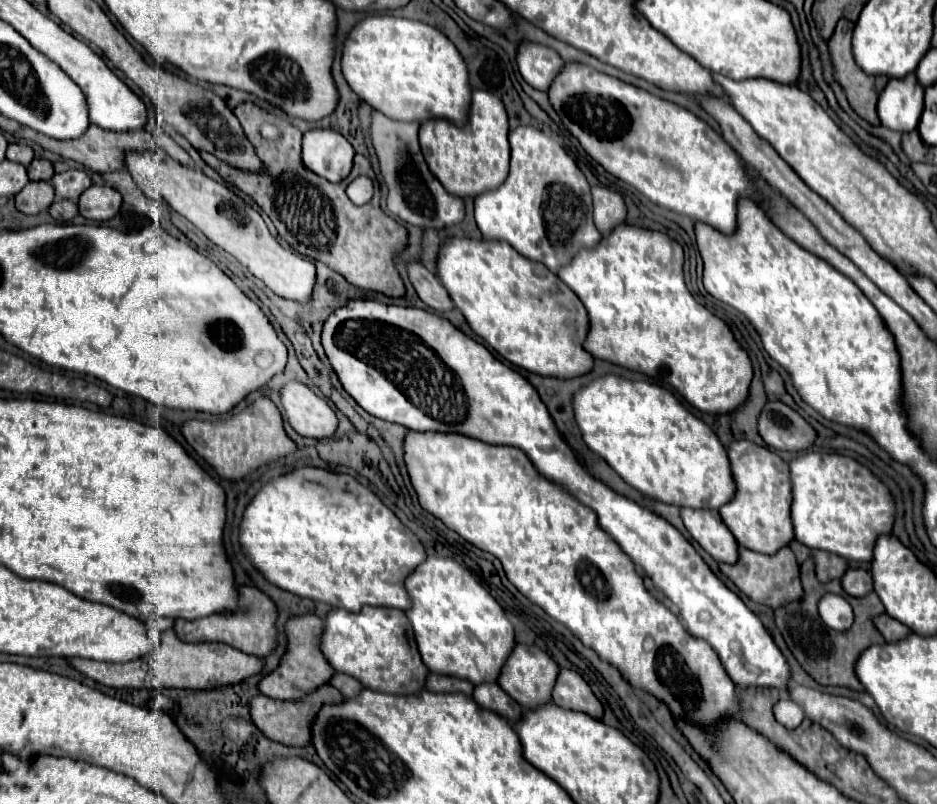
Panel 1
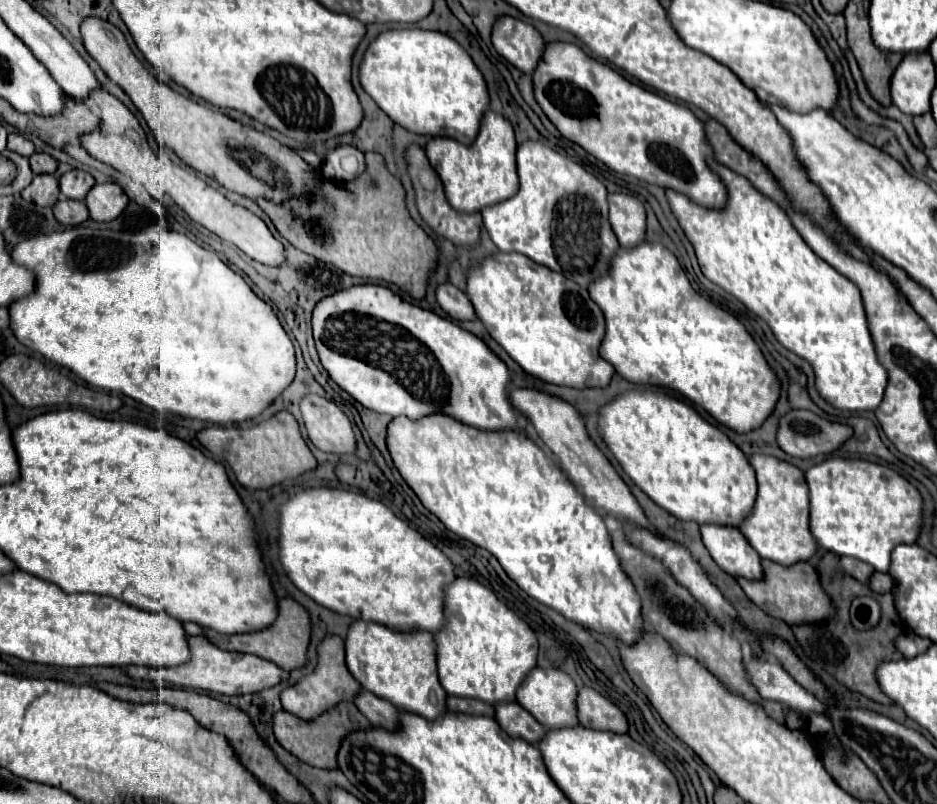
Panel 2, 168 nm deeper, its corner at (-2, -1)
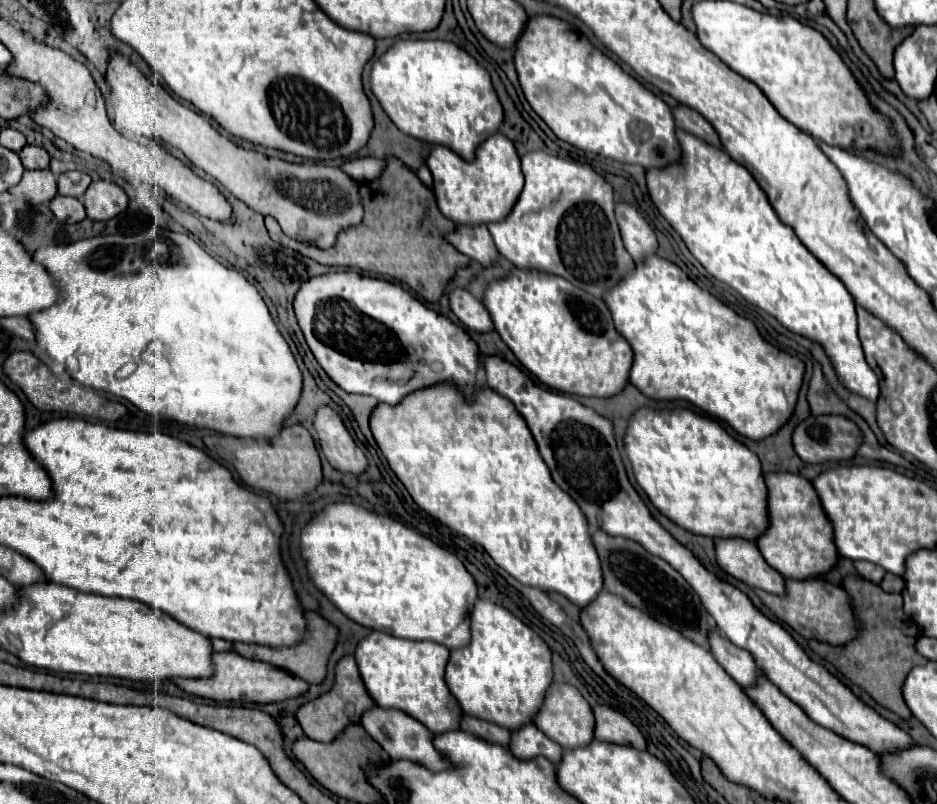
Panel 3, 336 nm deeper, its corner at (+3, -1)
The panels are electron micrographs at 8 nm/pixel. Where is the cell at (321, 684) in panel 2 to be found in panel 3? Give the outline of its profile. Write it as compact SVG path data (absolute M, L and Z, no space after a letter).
M344 657L338 665L336 665L336 683L332 687L332 691L328 691L326 695L302 705L296 713L304 733L310 737L310 739L316 739L316 741L322 741L322 743L328 743L332 739L336 739L336 735L340 731L344 731L344 727L348 727L348 723L360 723L360 715L368 709L372 709L376 703L374 699L368 695L366 687L364 687L364 681L360 677L360 671L358 671L358 665L354 661L354 657Z

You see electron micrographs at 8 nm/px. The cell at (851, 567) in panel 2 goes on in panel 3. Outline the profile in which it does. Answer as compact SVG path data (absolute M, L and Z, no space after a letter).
M856 561L856 571L858 571L864 579L868 579L868 581L872 581L872 583L880 583L882 577L886 575L886 571L884 571L882 567L872 565L872 563L868 563L868 561Z

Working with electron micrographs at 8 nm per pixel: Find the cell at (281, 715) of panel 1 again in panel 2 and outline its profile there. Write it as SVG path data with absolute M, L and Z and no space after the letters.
M345 701L337 703L331 711L321 713L313 721L303 721L297 715L287 713L287 711L277 711L273 715L273 733L275 733L275 739L279 741L279 745L285 747L295 757L299 757L301 761L315 765L315 767L321 767L321 769L337 767L335 755L337 755L337 749L339 749L343 735L349 729L359 729L359 727L369 727L369 721L359 713L359 709L351 701L347 701L347 707L345 707Z

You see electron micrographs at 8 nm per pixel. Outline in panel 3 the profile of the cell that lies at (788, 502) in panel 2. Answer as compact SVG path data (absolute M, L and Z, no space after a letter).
M770 473L766 485L770 527L756 541L764 559L786 579L812 579L812 575L828 573L840 555L832 539L832 523L828 523L812 483L794 473Z

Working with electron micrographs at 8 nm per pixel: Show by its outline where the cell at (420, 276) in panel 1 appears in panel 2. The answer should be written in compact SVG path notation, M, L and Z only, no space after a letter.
M451 283L439 285L435 289L435 299L441 305L441 309L447 315L451 315L453 319L457 319L457 321L471 321L471 319L475 319L473 305L471 305L471 301L467 297L465 297L465 315L463 315L463 291L453 287Z

